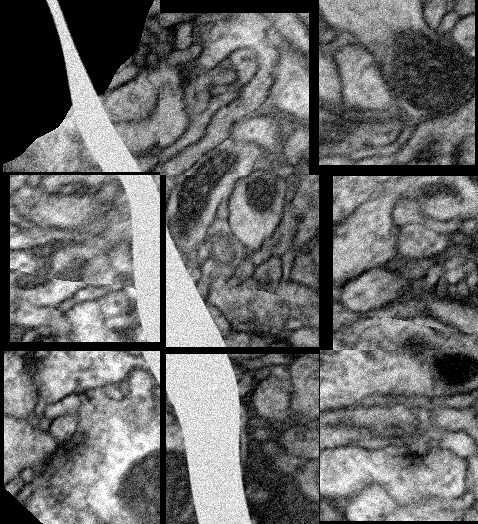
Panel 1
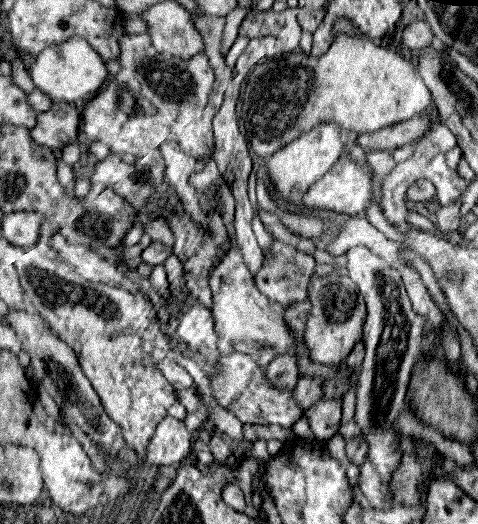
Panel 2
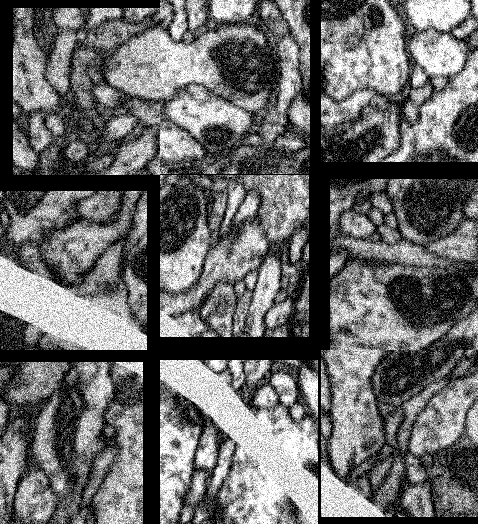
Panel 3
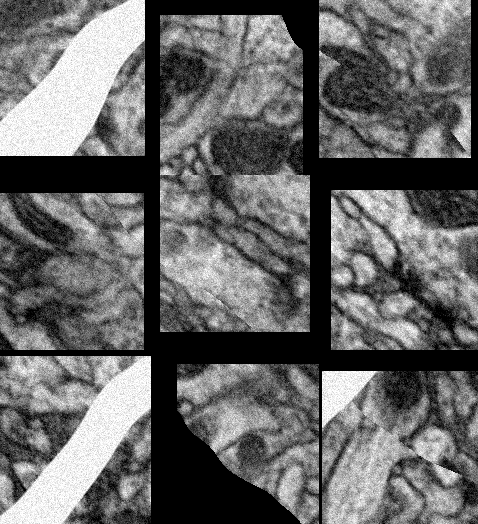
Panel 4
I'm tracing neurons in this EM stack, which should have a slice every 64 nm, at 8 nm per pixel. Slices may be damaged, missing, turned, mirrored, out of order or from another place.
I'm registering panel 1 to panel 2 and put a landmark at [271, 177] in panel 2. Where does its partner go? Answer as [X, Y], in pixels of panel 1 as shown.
[385, 122]

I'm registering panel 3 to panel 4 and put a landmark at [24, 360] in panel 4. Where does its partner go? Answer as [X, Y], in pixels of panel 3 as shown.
[96, 209]

